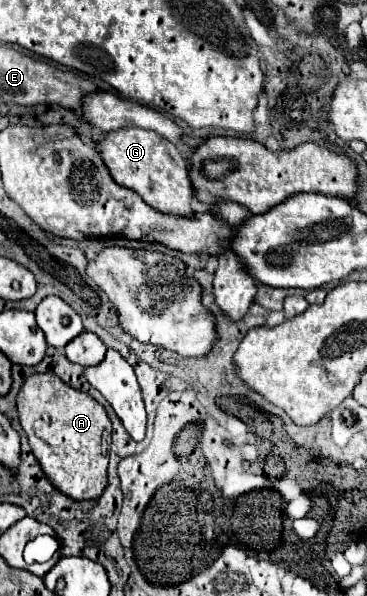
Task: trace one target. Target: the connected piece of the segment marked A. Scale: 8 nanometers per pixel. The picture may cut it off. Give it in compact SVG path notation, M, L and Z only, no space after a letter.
M52 373L30 375L16 397L16 407L32 453L54 487L78 501L98 497L106 487L108 469L108 455L102 451L102 433L110 429L106 409L94 397L70 387Z

